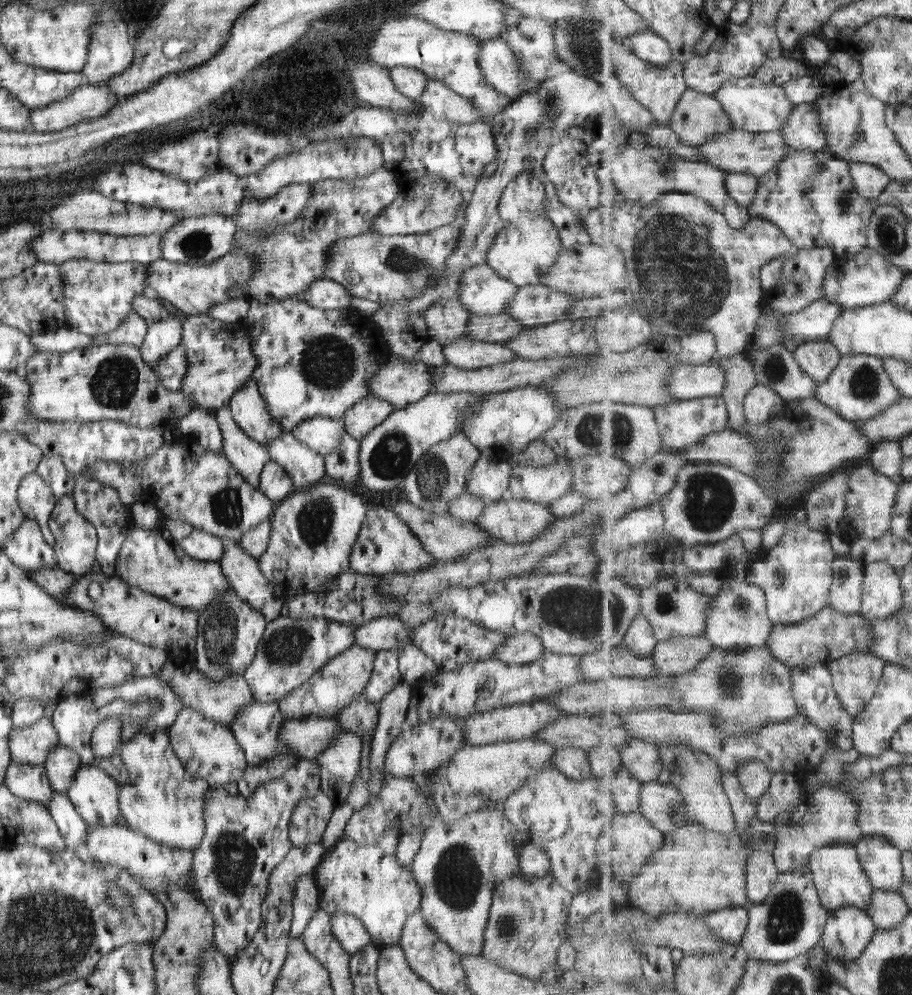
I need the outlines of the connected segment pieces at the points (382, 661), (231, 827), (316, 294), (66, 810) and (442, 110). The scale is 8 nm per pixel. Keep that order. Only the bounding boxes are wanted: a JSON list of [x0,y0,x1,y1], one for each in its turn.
[[364,650,403,704],[192,758,321,962],[298,279,352,310],[46,792,87,851],[418,79,481,124]]

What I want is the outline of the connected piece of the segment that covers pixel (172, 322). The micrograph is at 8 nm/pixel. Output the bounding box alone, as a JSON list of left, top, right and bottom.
[140,314,182,368]

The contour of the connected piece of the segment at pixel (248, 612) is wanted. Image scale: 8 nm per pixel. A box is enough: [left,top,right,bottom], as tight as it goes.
[195,588,267,680]

